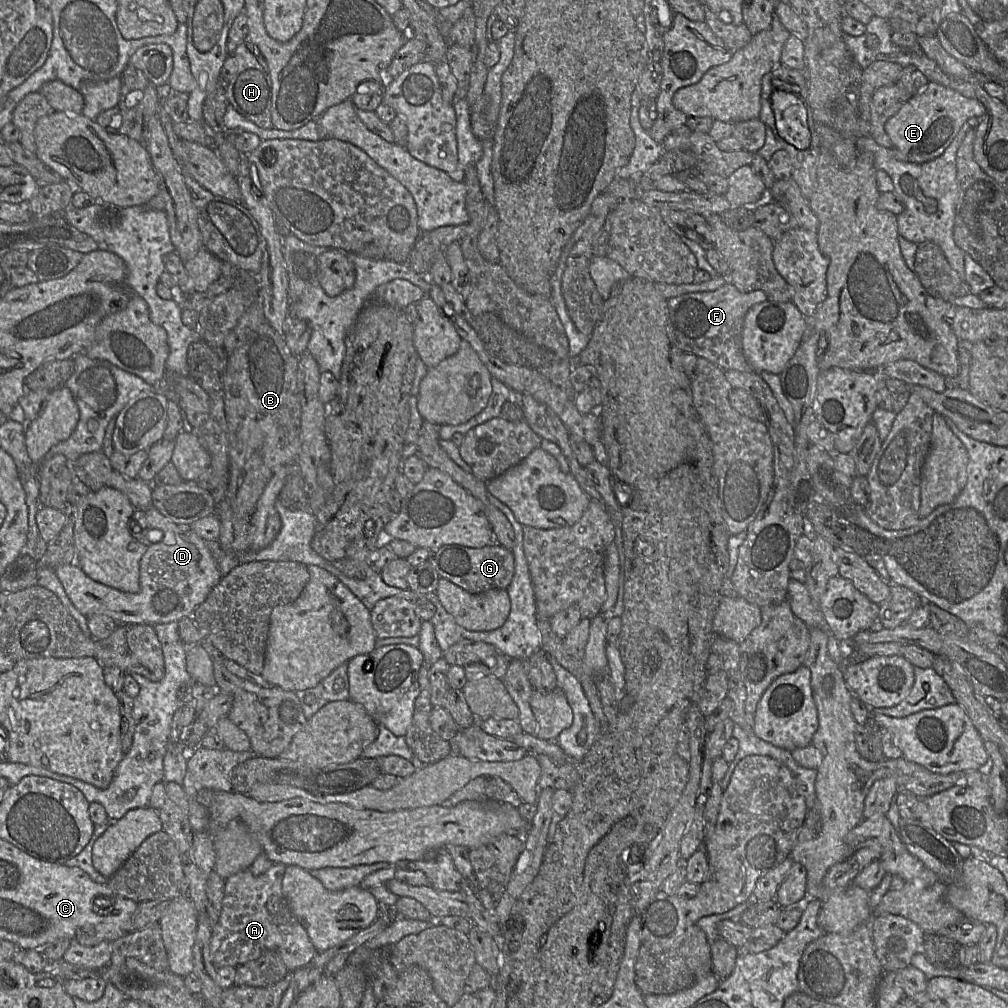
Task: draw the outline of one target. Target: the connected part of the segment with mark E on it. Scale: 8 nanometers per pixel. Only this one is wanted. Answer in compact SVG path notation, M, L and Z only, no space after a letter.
M929 82L885 122L884 129L890 137L891 149L897 159L924 163L940 156L970 118L981 118L985 114L985 106L977 99L965 97L951 88Z

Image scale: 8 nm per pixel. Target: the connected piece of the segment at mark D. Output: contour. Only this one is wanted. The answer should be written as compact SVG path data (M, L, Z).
M154 506L146 510L146 517L152 528L147 537L151 544L140 561L140 590L137 593L122 592L96 582L75 562L55 569L66 594L83 616L104 615L119 625L178 622L190 617L220 581L222 576L209 544L192 531L190 525L172 522Z

